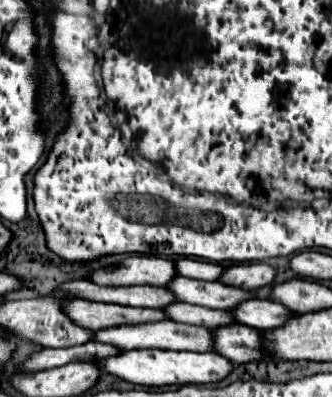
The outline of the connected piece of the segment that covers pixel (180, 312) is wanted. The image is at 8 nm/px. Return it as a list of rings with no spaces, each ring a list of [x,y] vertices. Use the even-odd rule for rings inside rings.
[[[173,302],[171,306],[165,306],[161,310],[173,322],[195,324],[195,326],[215,328],[215,326],[225,326],[225,324],[233,322],[233,318],[229,314],[225,314],[223,310],[211,310],[211,308],[183,304],[183,302]]]

